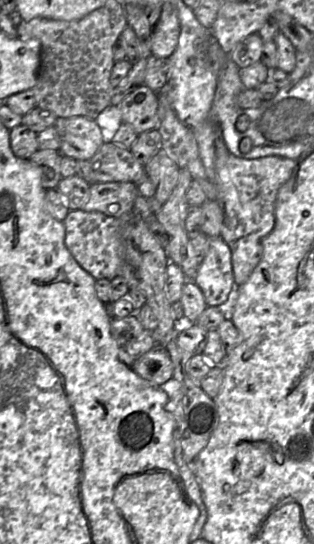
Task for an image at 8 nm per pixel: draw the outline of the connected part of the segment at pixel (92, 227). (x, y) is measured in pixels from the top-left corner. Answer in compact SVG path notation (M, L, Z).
M72 210L63 221L65 227L65 246L79 266L95 280L112 280L120 275L123 258L121 226L117 218L101 212Z

